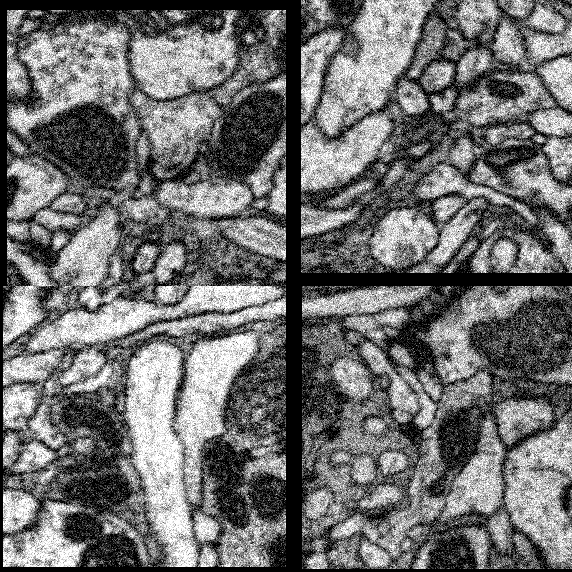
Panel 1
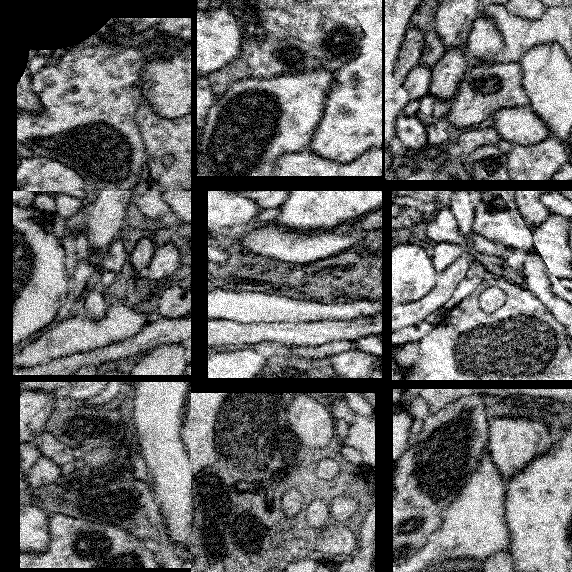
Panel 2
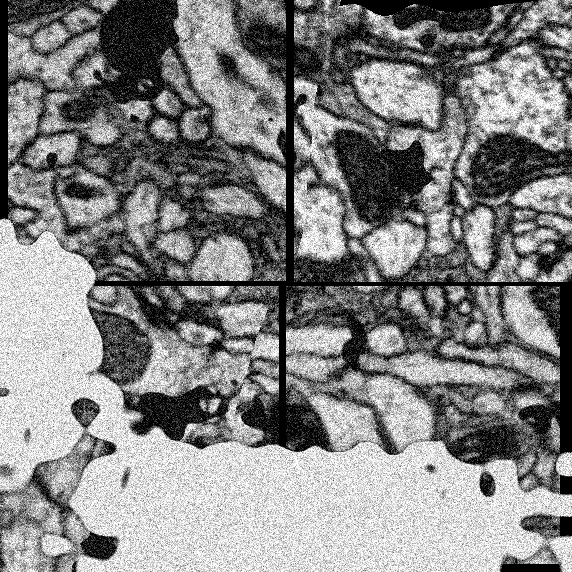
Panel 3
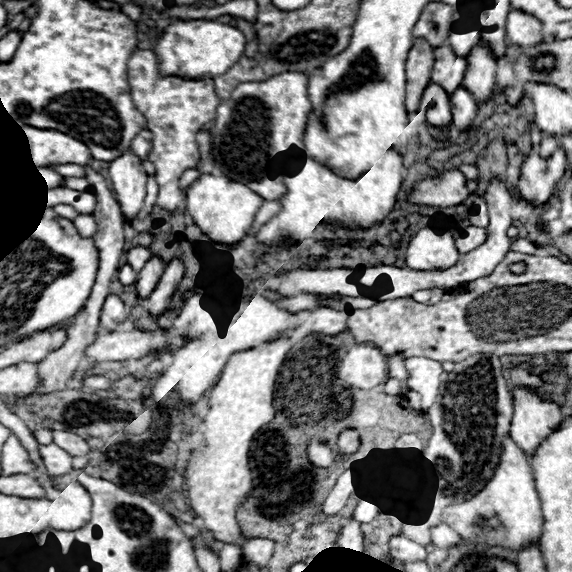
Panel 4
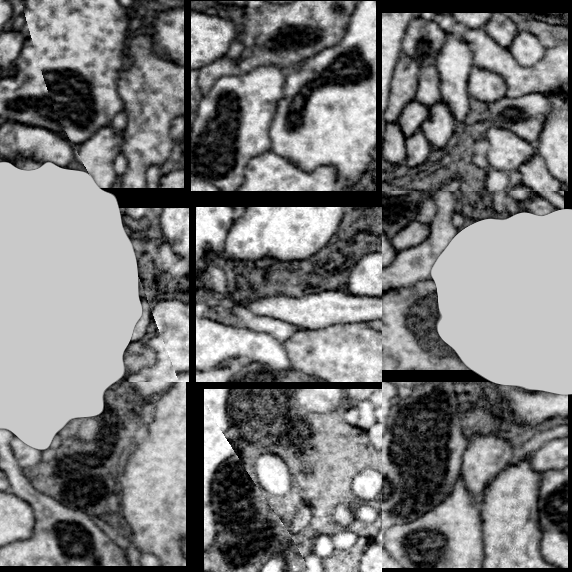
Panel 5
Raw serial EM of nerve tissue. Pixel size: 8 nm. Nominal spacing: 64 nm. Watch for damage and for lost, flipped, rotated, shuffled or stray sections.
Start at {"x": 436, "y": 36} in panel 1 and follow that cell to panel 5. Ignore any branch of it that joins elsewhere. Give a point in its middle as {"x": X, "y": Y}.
{"x": 406, "y": 74}

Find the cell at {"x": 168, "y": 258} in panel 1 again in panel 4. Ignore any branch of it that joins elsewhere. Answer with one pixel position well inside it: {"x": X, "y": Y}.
{"x": 161, "y": 299}

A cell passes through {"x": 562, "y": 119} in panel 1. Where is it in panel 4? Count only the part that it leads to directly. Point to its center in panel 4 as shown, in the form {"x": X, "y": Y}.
{"x": 553, "y": 110}

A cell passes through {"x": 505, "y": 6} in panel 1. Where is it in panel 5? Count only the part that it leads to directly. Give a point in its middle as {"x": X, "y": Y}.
{"x": 501, "y": 28}

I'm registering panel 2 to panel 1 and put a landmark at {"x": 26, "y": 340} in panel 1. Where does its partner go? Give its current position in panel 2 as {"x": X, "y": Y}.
{"x": 25, "y": 347}

